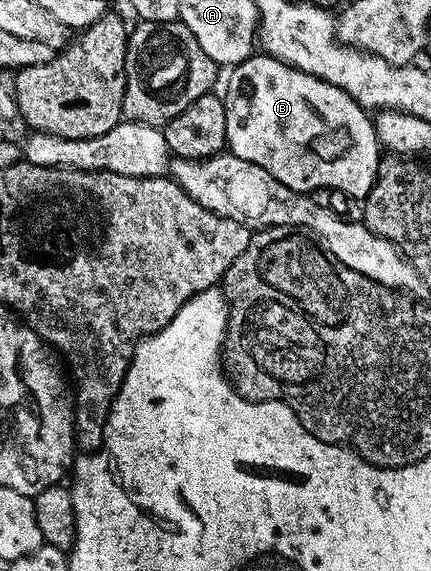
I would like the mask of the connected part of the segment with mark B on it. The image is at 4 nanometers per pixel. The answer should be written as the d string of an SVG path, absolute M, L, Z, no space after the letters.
M252 53L232 66L229 73L227 95L224 94L222 100L227 147L233 155L261 165L293 191L310 194L329 187L339 188L360 201L367 198L377 179L381 145L372 116L359 102L332 83L290 67L266 53Z

